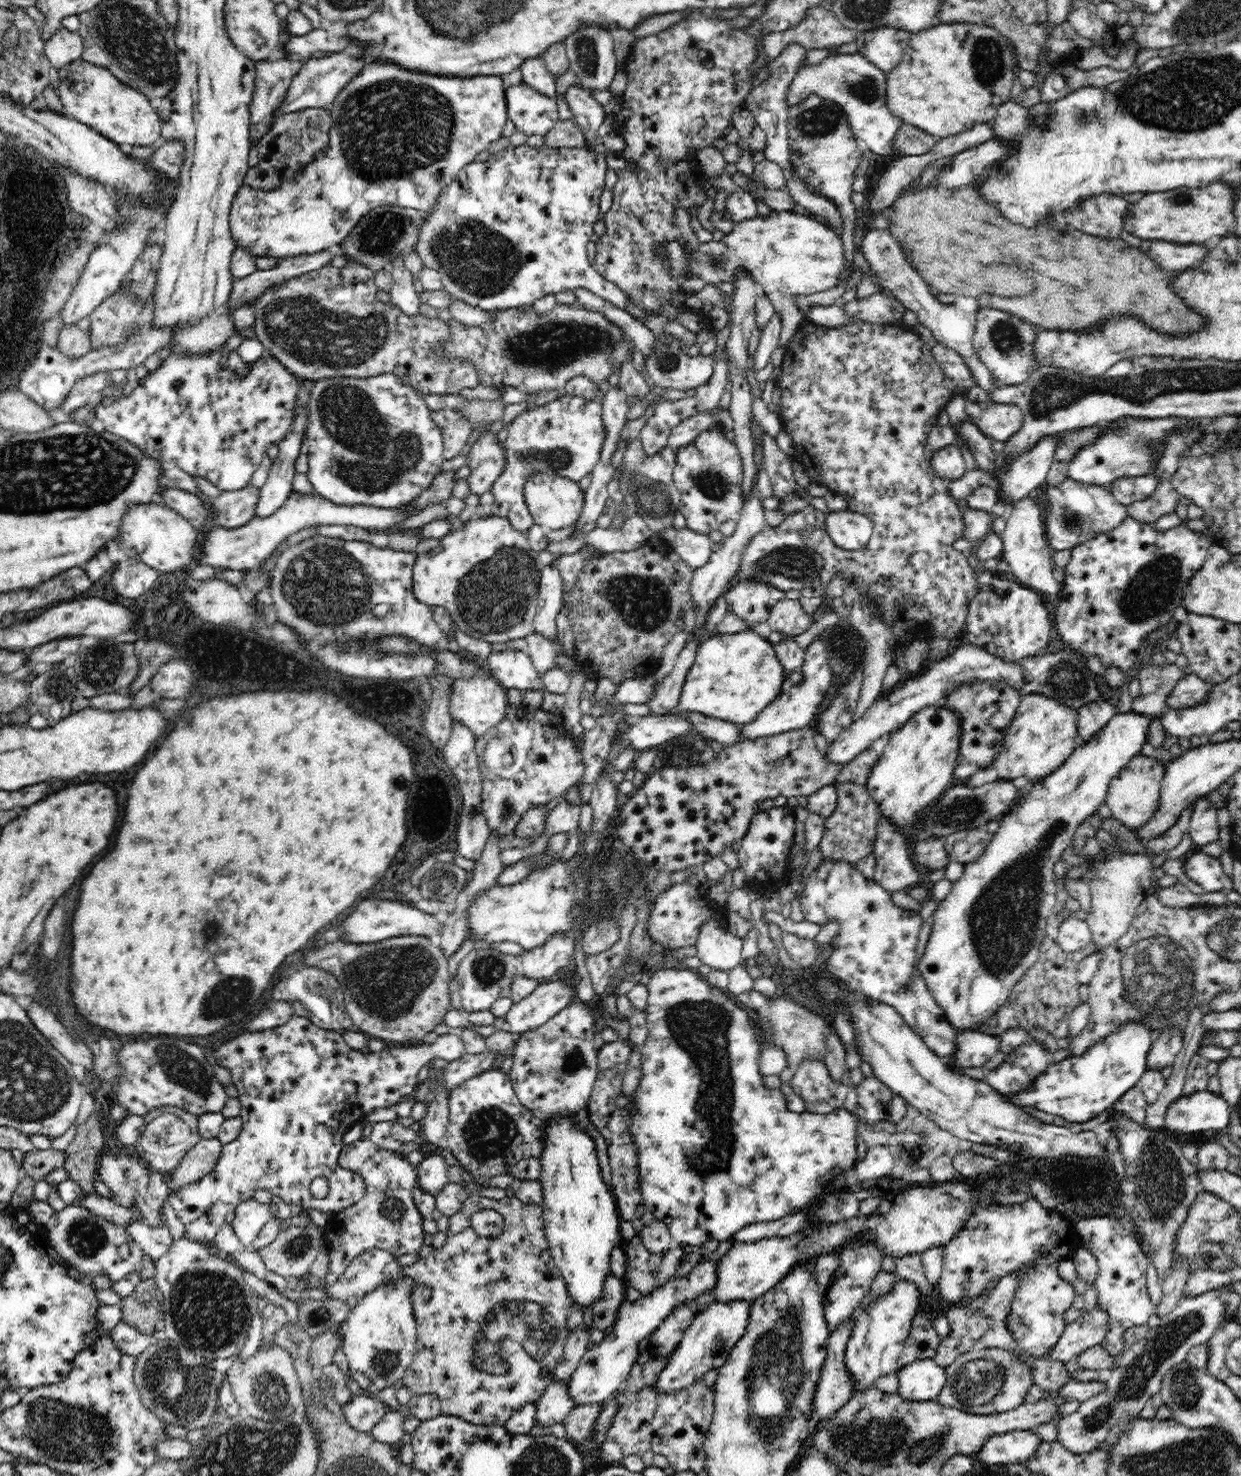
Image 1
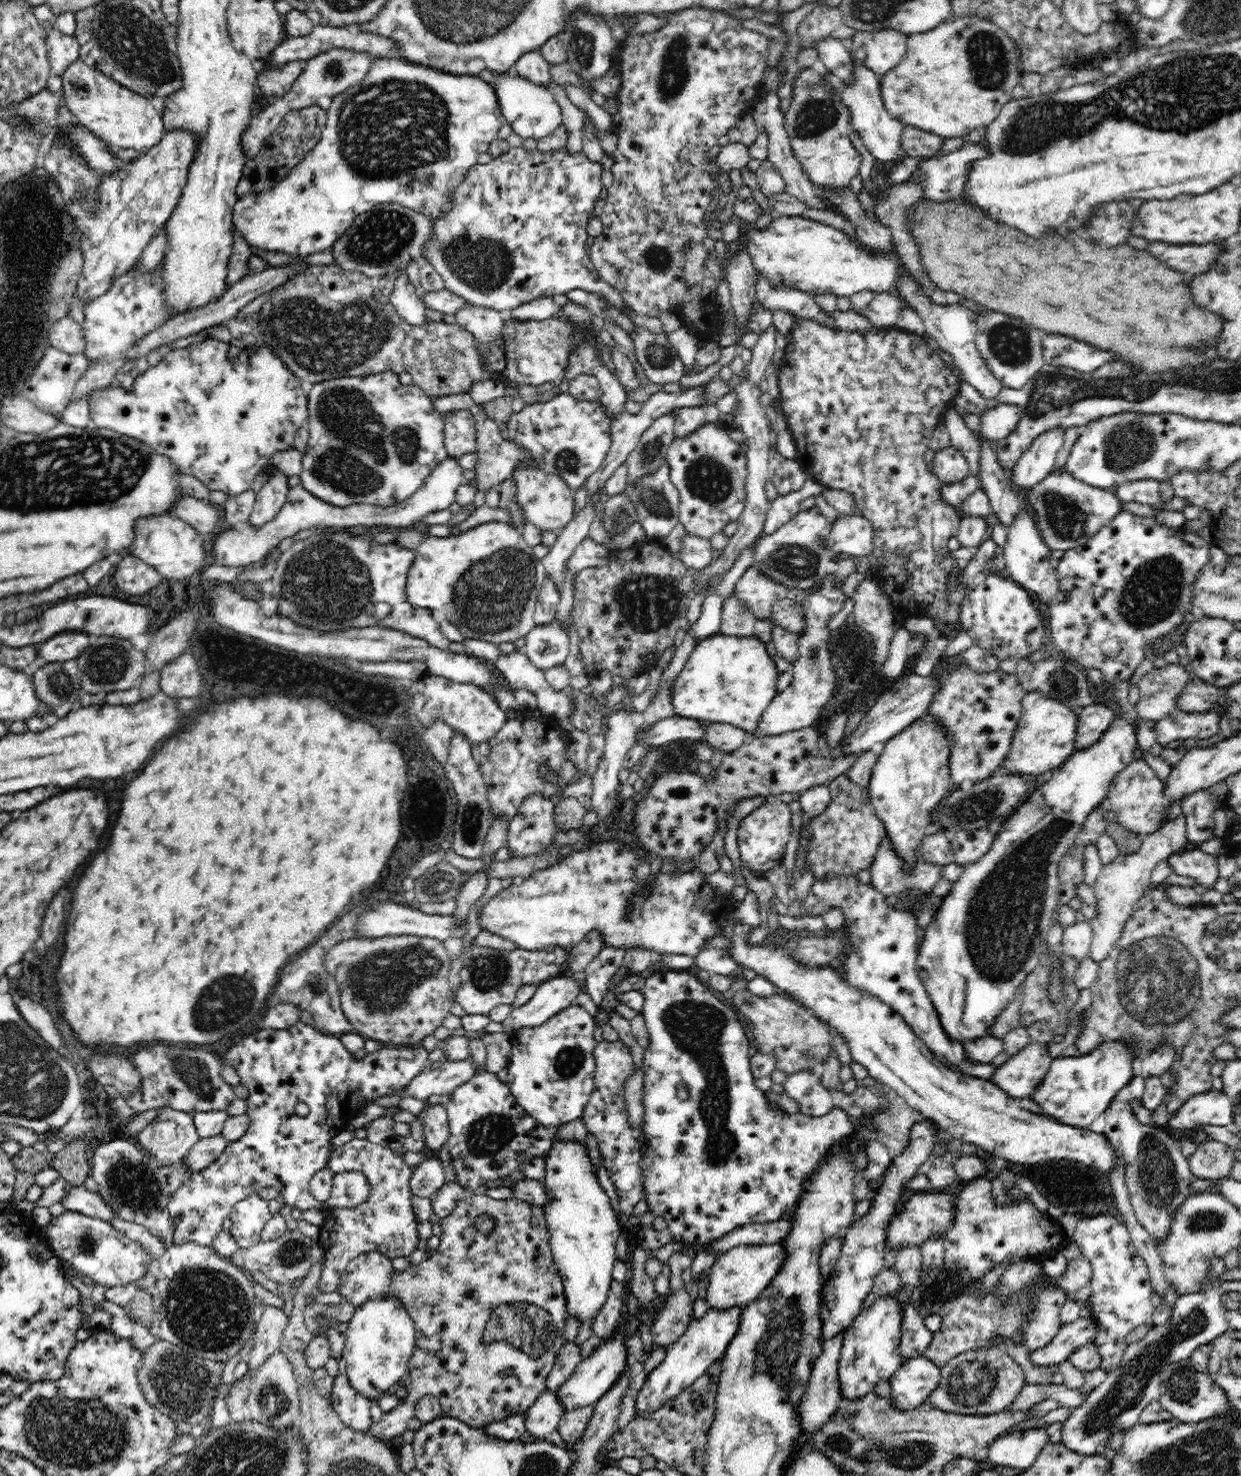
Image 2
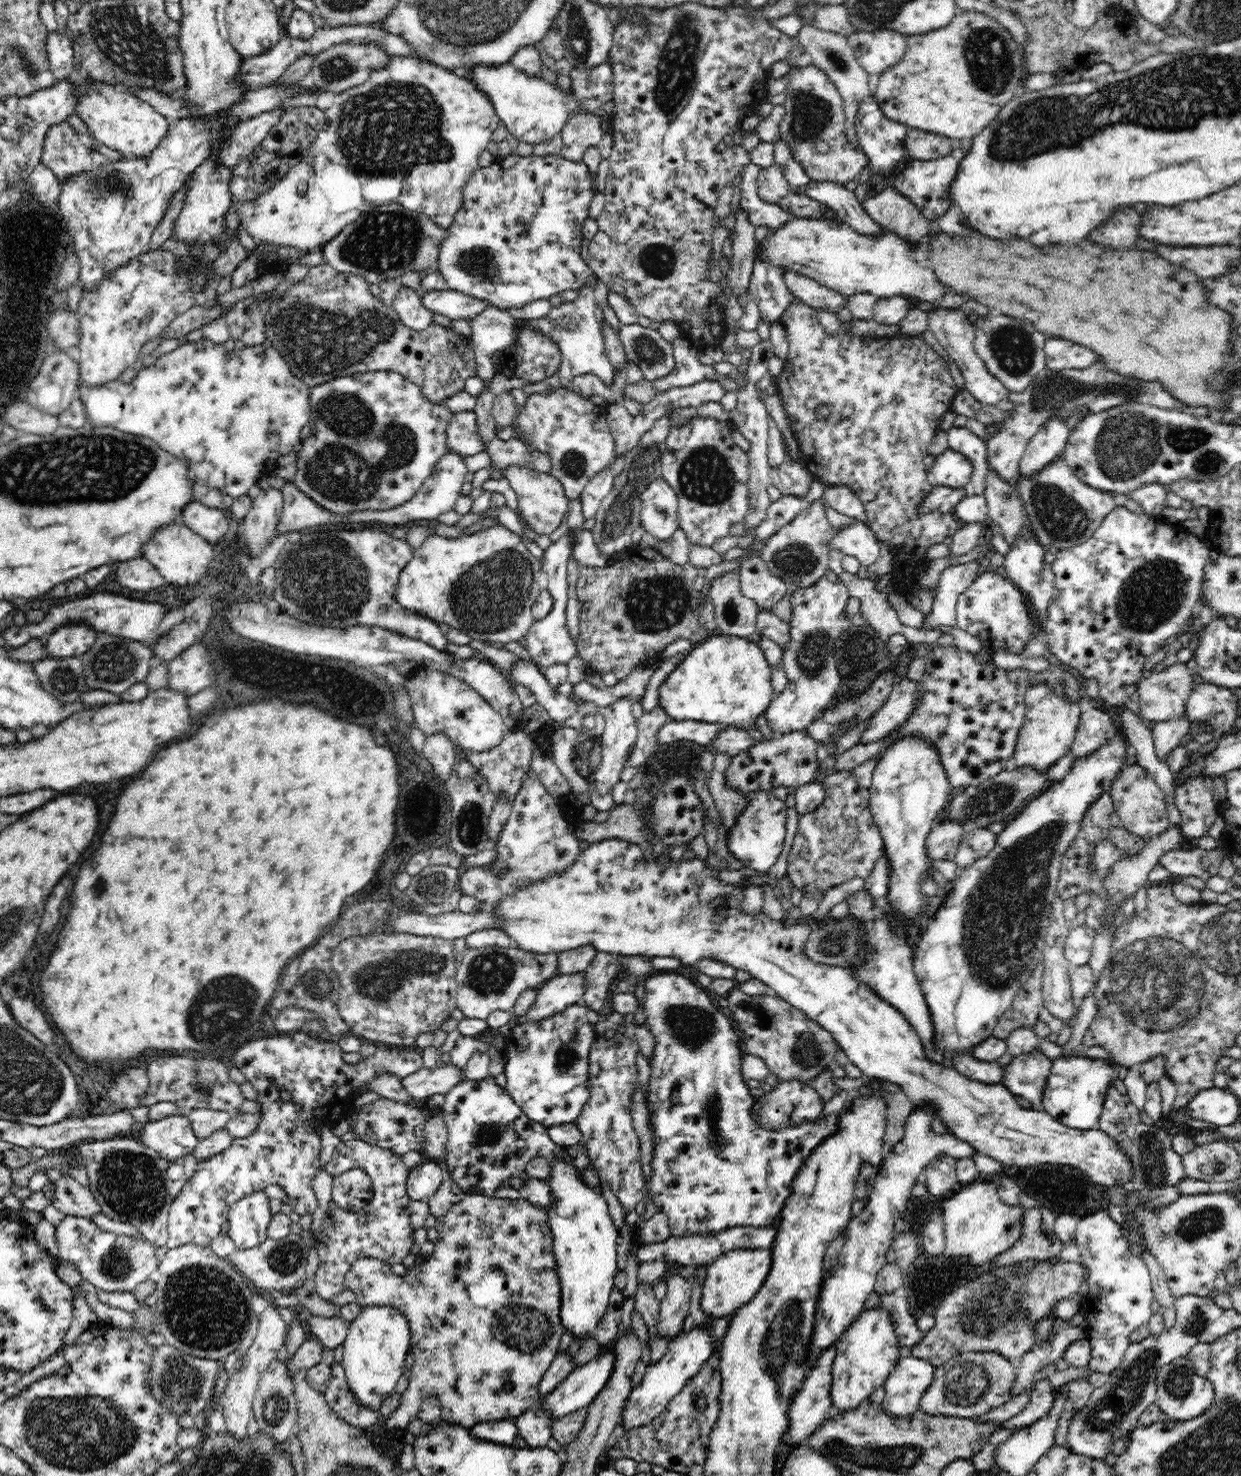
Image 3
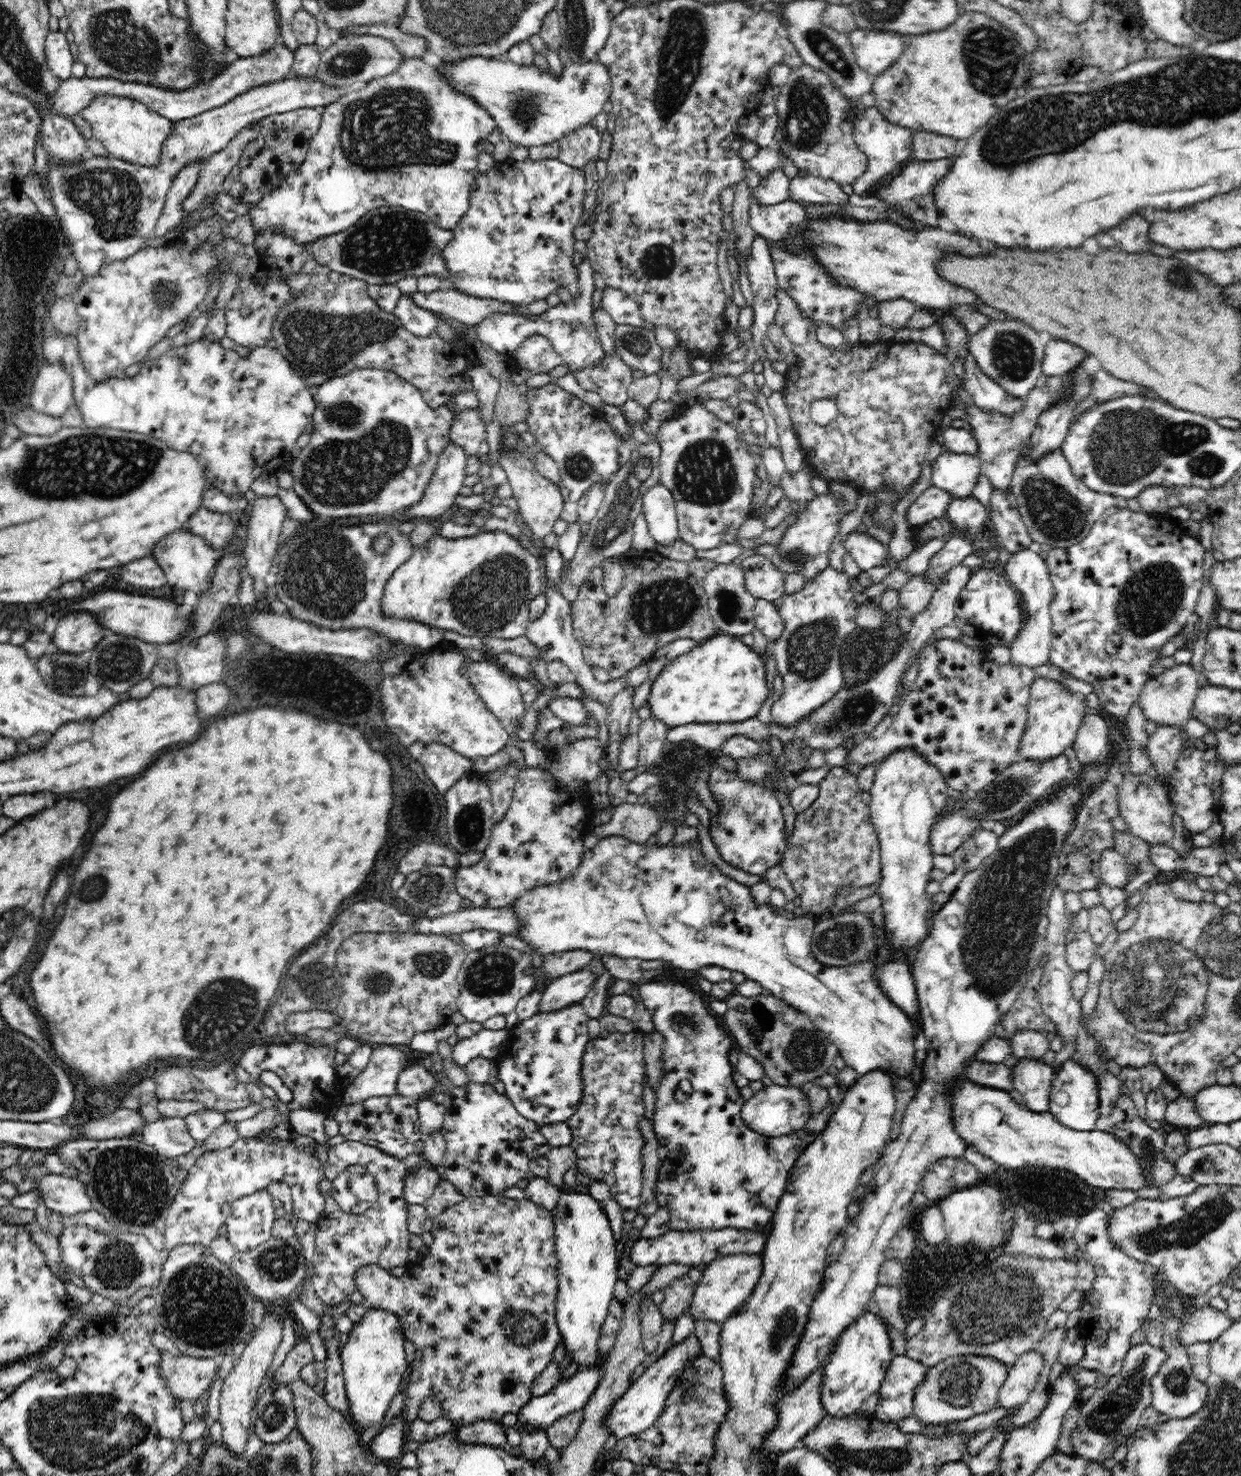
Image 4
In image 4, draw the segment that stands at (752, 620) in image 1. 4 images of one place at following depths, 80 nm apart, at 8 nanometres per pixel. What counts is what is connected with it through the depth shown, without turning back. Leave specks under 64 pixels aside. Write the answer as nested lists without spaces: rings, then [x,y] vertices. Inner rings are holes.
[[[756,553],[740,562],[745,574],[746,588],[755,599],[775,601],[785,593],[785,573],[773,565],[770,556]]]

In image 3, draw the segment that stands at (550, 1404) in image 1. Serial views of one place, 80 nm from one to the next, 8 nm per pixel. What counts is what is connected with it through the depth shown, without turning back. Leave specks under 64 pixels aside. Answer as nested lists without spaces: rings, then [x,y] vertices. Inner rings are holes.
[[[528,1409],[508,1419],[514,1421],[514,1425],[518,1427],[518,1435],[524,1439],[528,1449],[546,1447],[546,1443],[551,1439],[552,1429],[550,1428],[554,1420],[546,1413],[534,1413],[534,1409]]]

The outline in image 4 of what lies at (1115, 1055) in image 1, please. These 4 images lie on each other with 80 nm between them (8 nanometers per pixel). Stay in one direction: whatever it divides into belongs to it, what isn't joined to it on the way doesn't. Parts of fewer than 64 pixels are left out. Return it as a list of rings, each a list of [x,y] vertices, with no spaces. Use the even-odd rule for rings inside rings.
[[[1070,1059],[1062,1063],[1062,1067],[1053,1078],[1049,1101],[1049,1111],[1064,1126],[1077,1131],[1097,1129],[1096,1123],[1098,1120],[1099,1104],[1096,1077],[1088,1069],[1084,1069],[1084,1067],[1078,1065],[1078,1063],[1074,1063]]]

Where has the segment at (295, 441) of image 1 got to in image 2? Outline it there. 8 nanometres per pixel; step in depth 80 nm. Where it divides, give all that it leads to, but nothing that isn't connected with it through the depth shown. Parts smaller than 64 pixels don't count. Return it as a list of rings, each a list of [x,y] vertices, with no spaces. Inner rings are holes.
[[[282,473],[270,477],[255,493],[253,510],[248,518],[248,524],[259,529],[268,521],[276,518],[279,510],[284,506],[288,494],[288,477]]]

